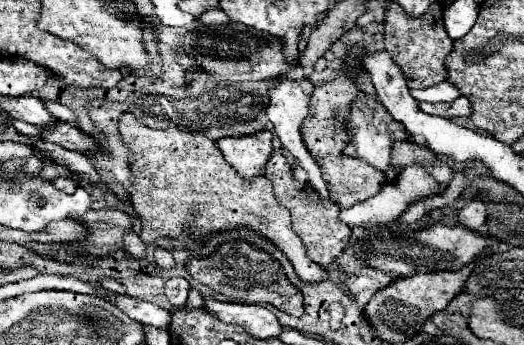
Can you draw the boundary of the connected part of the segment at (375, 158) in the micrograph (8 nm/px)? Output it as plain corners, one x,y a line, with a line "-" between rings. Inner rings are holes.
354,71
356,75
356,83
362,91
362,95
352,103
352,113
348,117
348,135
350,135
350,143
344,147
344,153
356,159
364,159
366,163
370,163
374,169
380,169
388,175
388,181
394,181
398,171
390,167
390,149
392,143
398,139
408,139
408,131
386,111
386,107
378,101
376,91
372,81
366,77
366,71

